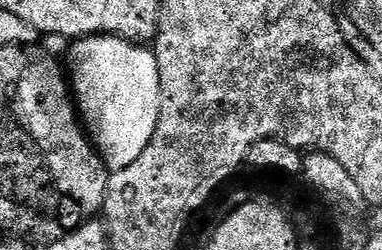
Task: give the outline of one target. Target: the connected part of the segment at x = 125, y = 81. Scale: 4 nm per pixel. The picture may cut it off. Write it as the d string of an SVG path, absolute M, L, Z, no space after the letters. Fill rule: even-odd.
M108 37L89 43L92 44L82 48L72 63L74 103L79 114L85 115L83 126L105 168L109 172L121 171L138 161L142 149L154 137L160 116L158 65L151 50L143 51L143 46L131 39Z

